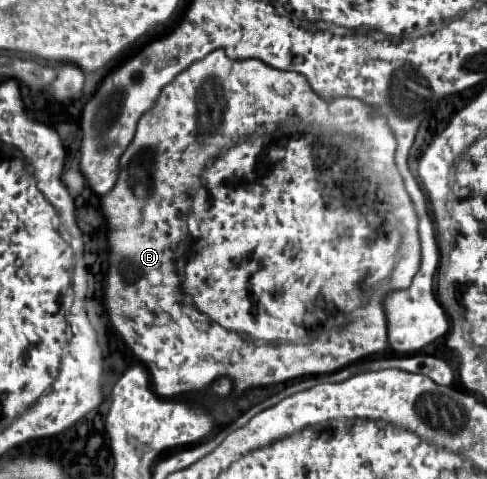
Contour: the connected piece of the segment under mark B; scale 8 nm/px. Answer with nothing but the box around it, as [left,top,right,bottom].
[101,50,421,398]

